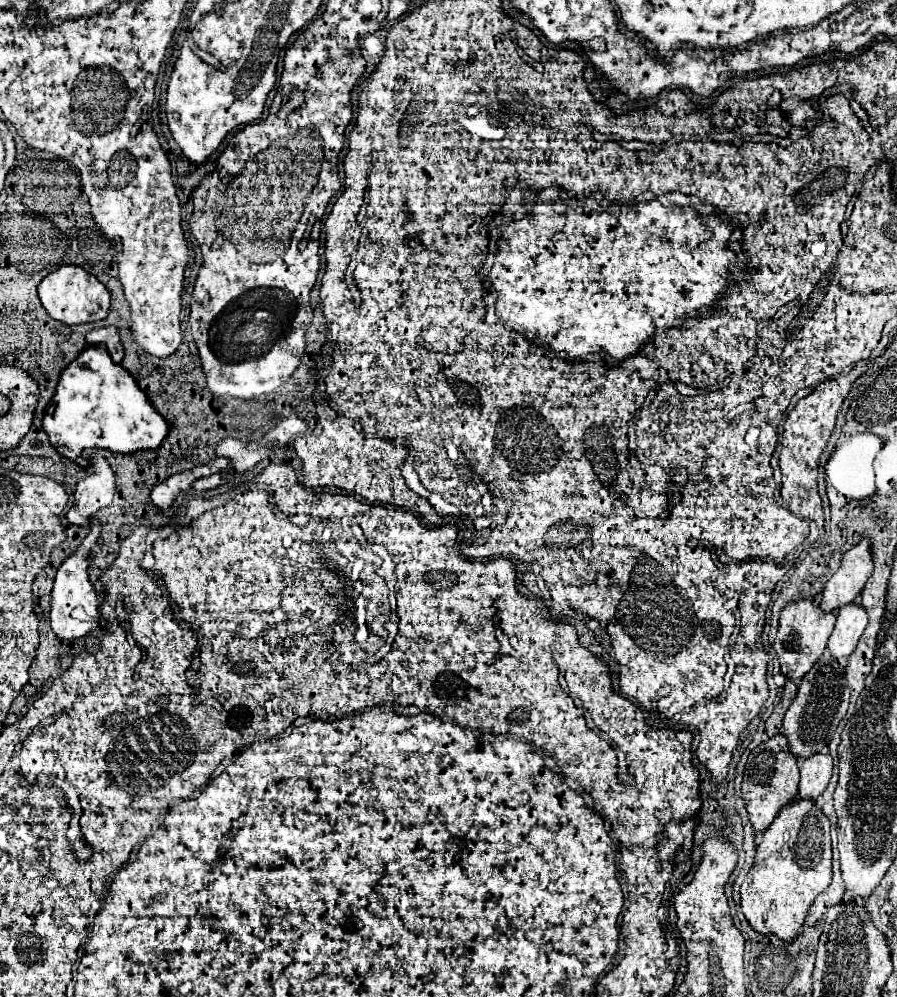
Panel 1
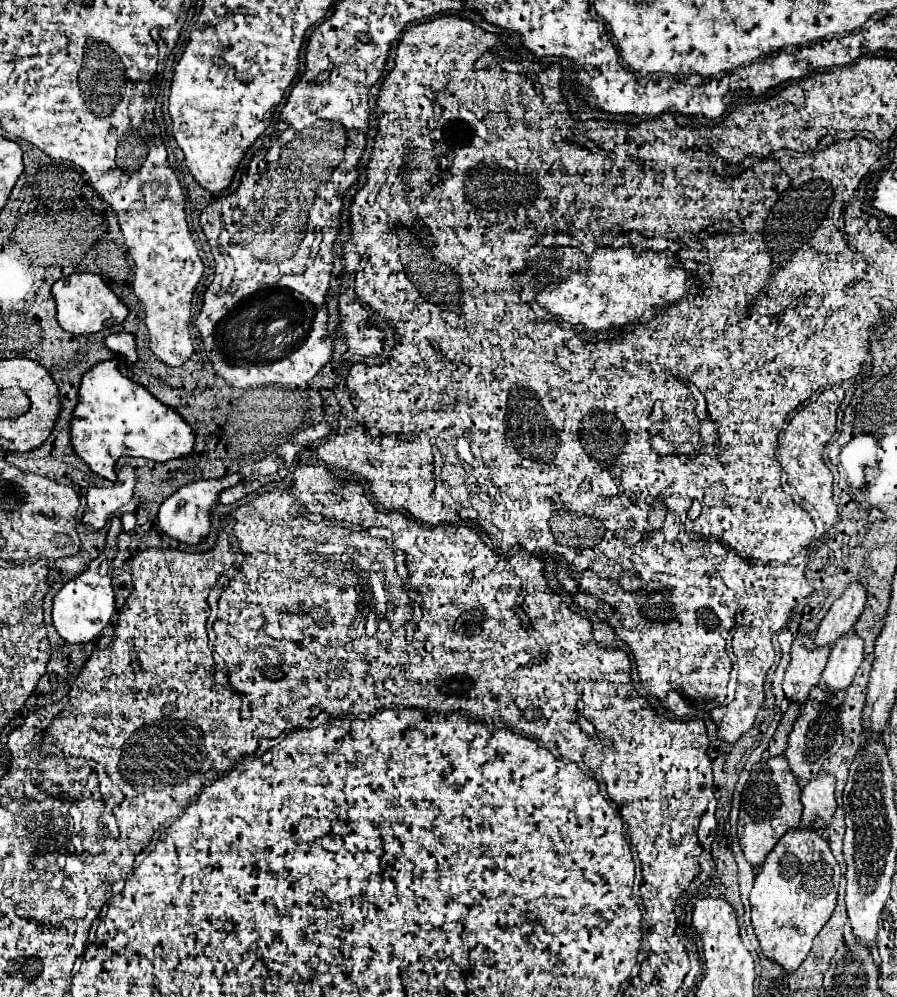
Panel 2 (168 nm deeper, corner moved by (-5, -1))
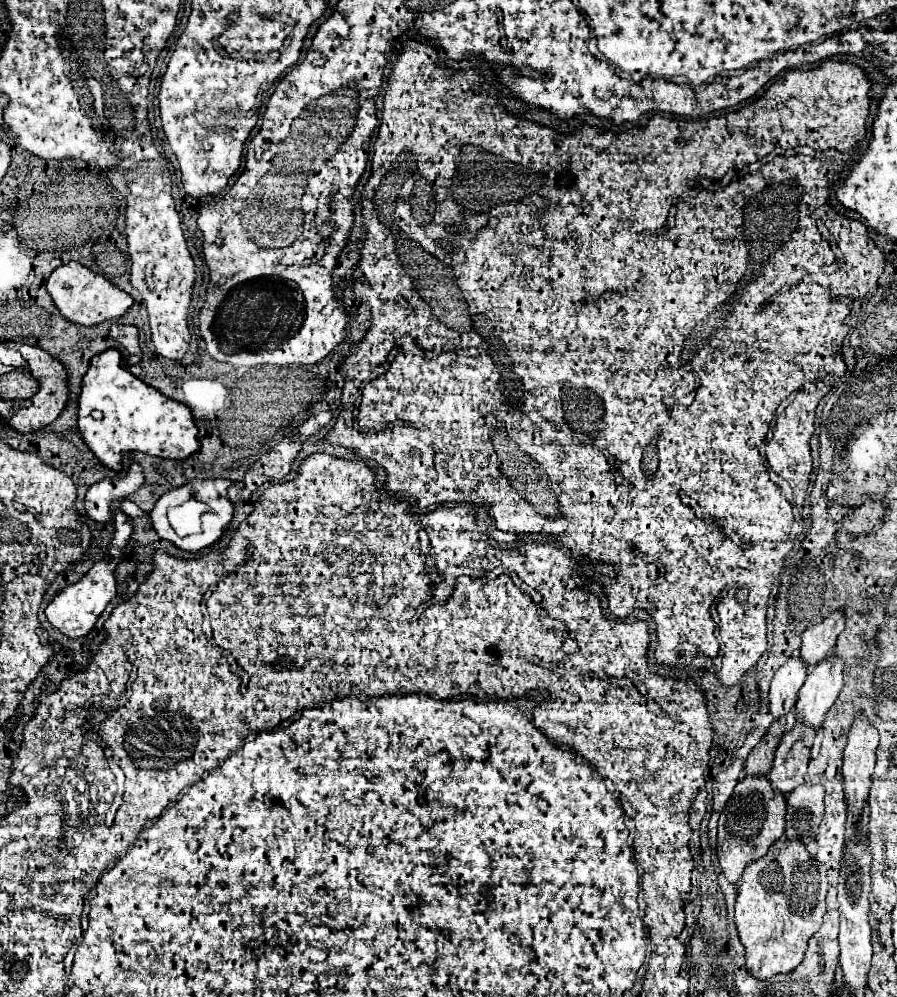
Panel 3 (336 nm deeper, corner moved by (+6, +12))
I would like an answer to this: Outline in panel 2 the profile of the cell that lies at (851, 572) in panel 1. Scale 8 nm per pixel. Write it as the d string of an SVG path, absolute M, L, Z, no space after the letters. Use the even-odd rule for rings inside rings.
M849 583L843 595L829 607L819 629L815 631L815 643L833 645L839 637L843 637L865 609L865 595L867 593L861 583Z

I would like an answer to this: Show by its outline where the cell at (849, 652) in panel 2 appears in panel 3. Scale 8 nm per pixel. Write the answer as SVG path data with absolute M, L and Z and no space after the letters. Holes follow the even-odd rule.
M830 654L820 666L814 666L800 688L796 702L796 722L808 728L822 728L826 712L836 702L844 682L842 682L844 664L836 654Z

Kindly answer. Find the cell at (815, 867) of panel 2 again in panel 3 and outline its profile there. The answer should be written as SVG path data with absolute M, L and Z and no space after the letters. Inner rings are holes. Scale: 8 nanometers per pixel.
M778 840L764 858L746 866L738 884L736 930L746 952L746 970L756 980L788 974L800 966L808 940L826 914L826 892L826 868L806 852L802 842Z

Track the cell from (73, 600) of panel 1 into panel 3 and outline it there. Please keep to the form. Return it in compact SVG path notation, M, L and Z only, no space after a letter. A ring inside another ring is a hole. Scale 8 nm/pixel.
M118 512L118 514L114 516L114 526L116 526L116 534L120 534L120 546L114 542L114 544L110 546L110 554L108 554L102 562L94 564L94 568L92 568L86 576L82 576L80 582L64 588L64 590L52 600L52 604L48 604L48 608L46 608L46 616L48 616L50 624L52 624L54 628L58 628L58 630L60 630L64 636L68 636L68 638L88 636L90 630L94 628L98 616L100 616L100 614L104 612L104 608L116 598L116 568L118 568L118 564L122 562L122 550L126 548L130 536L132 536L132 532L134 532L134 526L132 526L132 518L130 518L128 514L124 514L124 512Z

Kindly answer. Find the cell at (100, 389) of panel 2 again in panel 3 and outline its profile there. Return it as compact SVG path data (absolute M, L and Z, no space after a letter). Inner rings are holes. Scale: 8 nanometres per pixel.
M114 348L106 350L104 354L98 354L96 358L92 358L92 364L82 382L82 394L78 398L78 426L80 426L84 442L96 454L96 458L110 470L120 472L122 456L126 452L146 452L150 456L160 456L168 460L186 460L188 456L196 454L200 450L200 442L198 442L198 428L190 408L164 396L156 388L144 384L140 378L124 370L120 362L122 362L122 356Z

